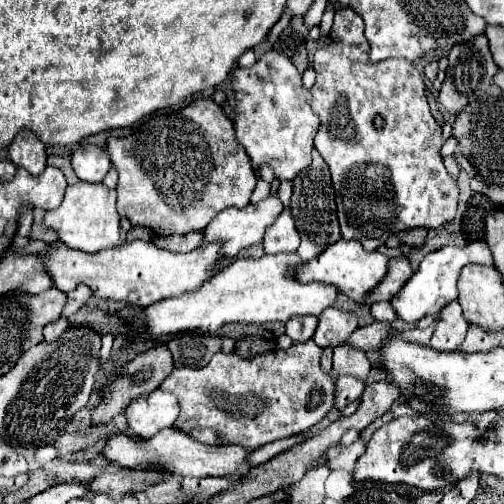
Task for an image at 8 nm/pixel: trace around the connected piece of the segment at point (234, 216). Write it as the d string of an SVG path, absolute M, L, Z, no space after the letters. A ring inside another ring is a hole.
M272 194L258 204L250 204L246 210L226 208L214 218L214 224L206 228L204 244L222 240L226 246L226 256L232 258L238 254L238 250L262 242L264 230L282 210L284 206L278 194Z

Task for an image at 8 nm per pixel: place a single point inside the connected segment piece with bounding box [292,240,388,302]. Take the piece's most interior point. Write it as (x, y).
(345, 265)

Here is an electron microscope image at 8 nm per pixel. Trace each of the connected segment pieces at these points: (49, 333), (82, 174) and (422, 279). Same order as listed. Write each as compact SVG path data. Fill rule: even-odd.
M60 318L58 322L46 326L46 330L44 330L44 340L46 340L46 342L56 342L66 330L68 330L68 322L66 322L64 318Z
M82 146L72 154L72 168L82 182L100 184L110 170L110 158L98 146Z
M484 240L478 242L470 242L464 248L458 246L444 246L436 252L426 254L426 258L422 260L422 264L418 266L416 274L406 282L406 286L400 288L400 292L390 300L398 320L414 324L418 322L422 316L436 316L446 304L454 302L458 298L458 290L456 290L456 280L460 276L460 270L466 264L482 264L482 266L494 266L494 258L492 258L492 250L488 248L488 244Z

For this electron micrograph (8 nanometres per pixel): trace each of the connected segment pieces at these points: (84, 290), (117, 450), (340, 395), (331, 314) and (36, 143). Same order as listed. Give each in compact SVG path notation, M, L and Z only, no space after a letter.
M78 286L76 290L68 292L68 302L64 306L64 318L70 318L72 314L76 314L82 306L86 306L86 302L90 300L90 296L94 296L94 292L88 286Z
M174 428L162 430L162 434L156 434L150 438L150 442L142 442L142 438L130 438L126 434L116 434L108 440L104 448L104 456L124 468L130 470L162 470L166 476L182 478L182 476L230 476L230 474L240 474L244 476L248 472L248 466L244 464L246 460L246 450L238 450L238 446L210 446L204 442L194 440L188 434L182 434Z
M338 376L336 378L336 396L334 396L334 408L344 410L350 402L360 398L364 392L364 384L358 382L358 378L350 376Z
M326 308L318 316L318 326L316 326L316 332L314 332L312 340L320 348L326 348L326 346L336 348L350 338L350 334L356 330L356 326L358 326L358 320L352 312Z
M20 130L8 148L8 158L16 168L24 168L32 176L46 168L46 148L30 130Z

